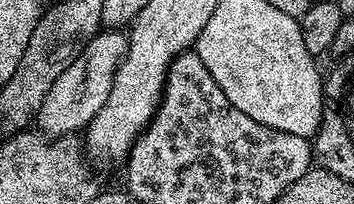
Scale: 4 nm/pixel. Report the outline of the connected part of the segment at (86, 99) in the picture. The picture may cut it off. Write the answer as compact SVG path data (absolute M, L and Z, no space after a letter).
M123 31L97 32L96 37L84 47L83 54L70 66L66 66L58 82L50 86L50 94L46 94L42 106L36 112L35 127L49 138L71 136L87 129L94 114L98 114L98 110L102 110L102 106L106 104L114 74L123 62L127 49L128 37Z

